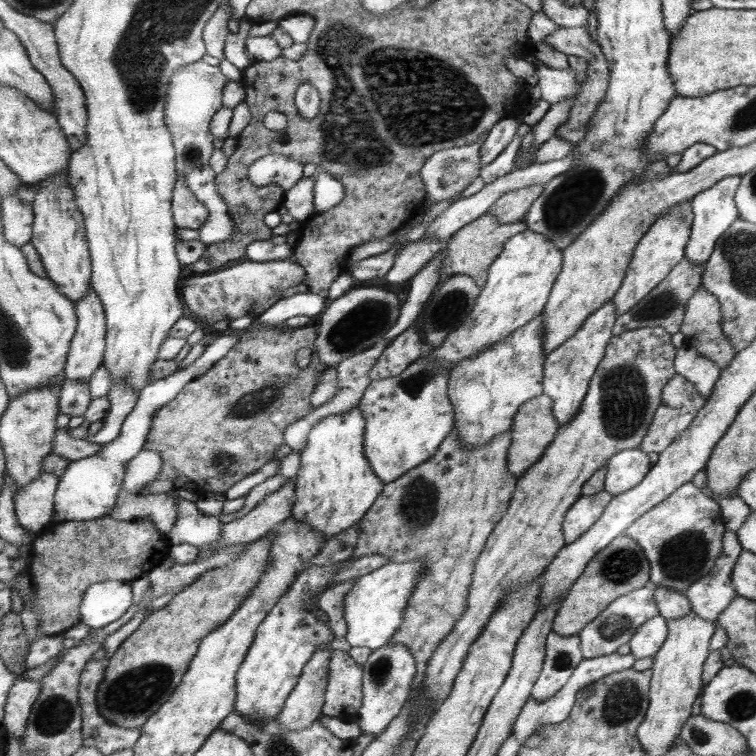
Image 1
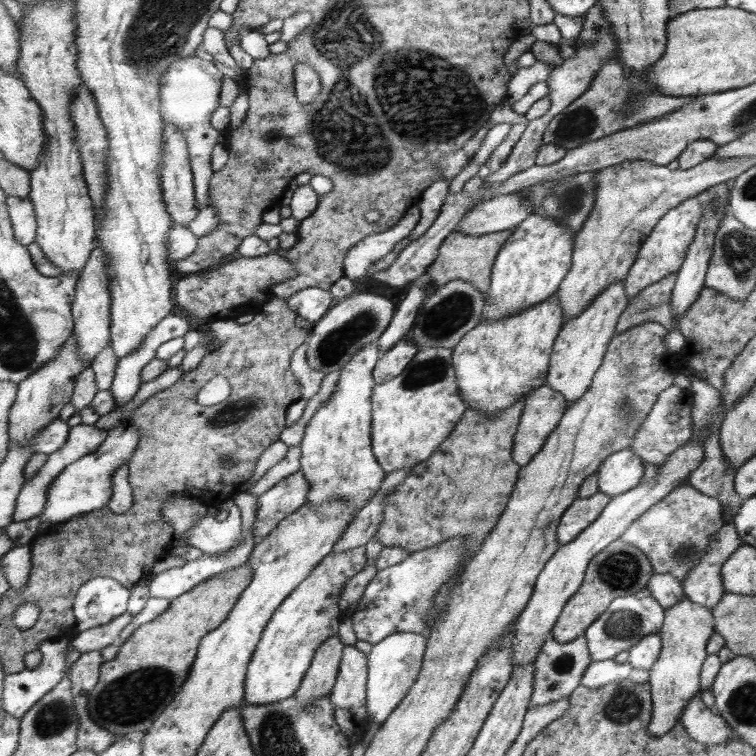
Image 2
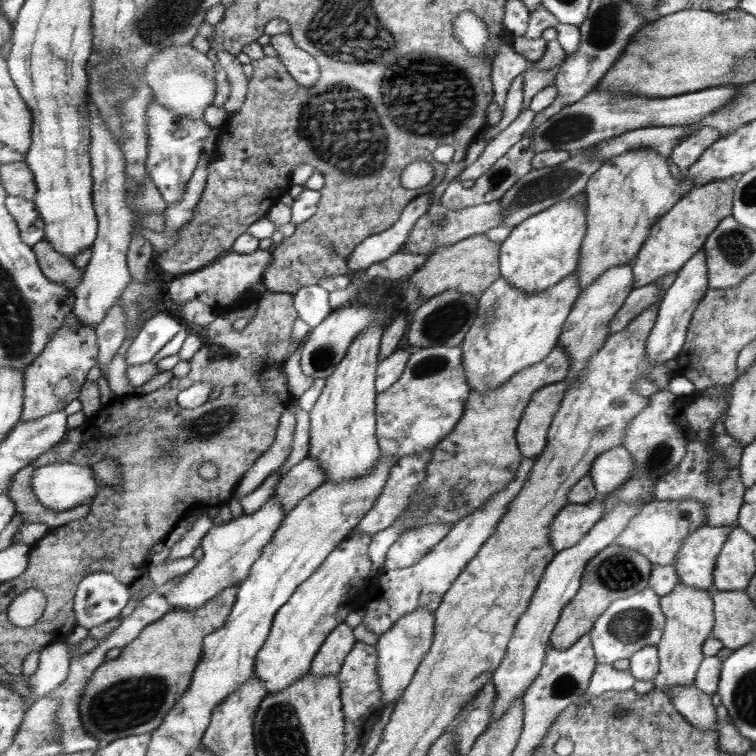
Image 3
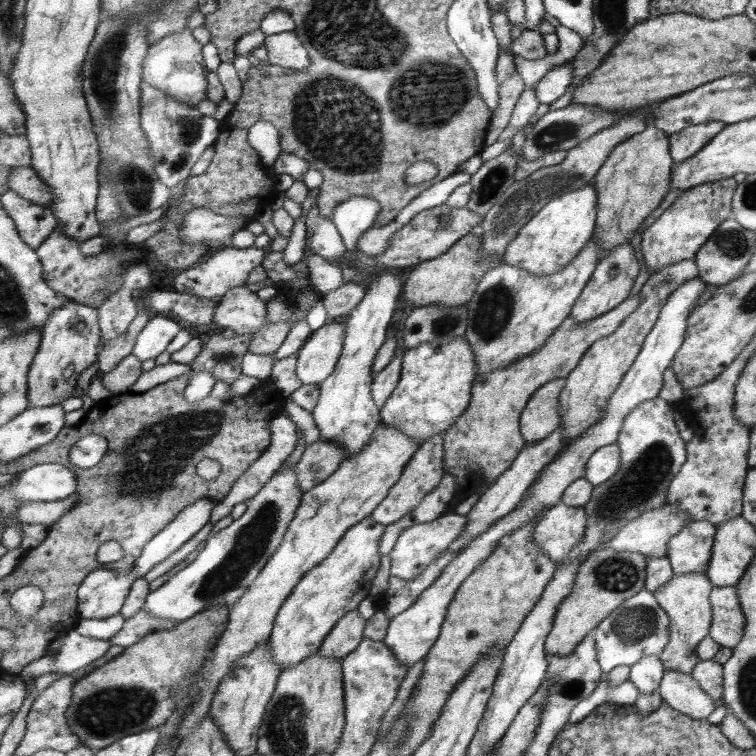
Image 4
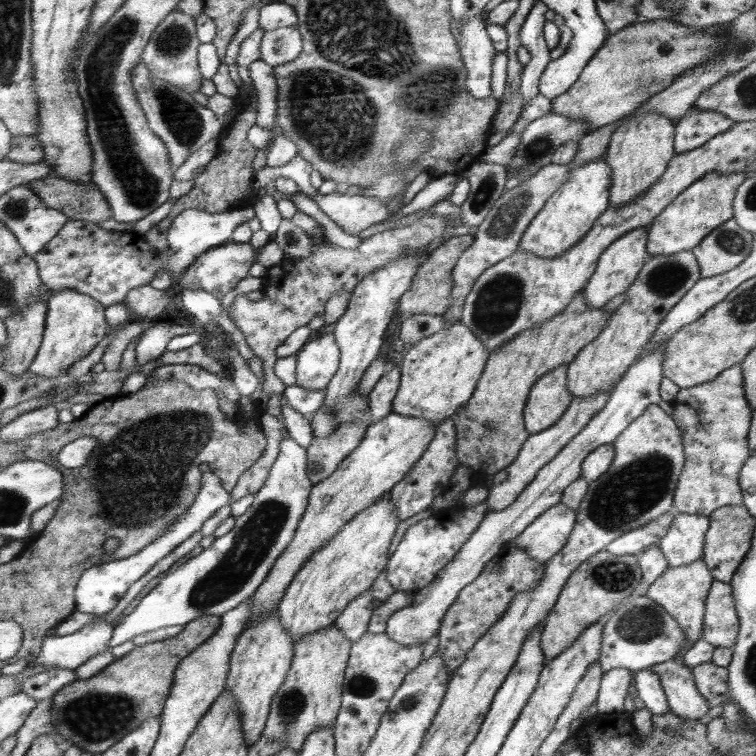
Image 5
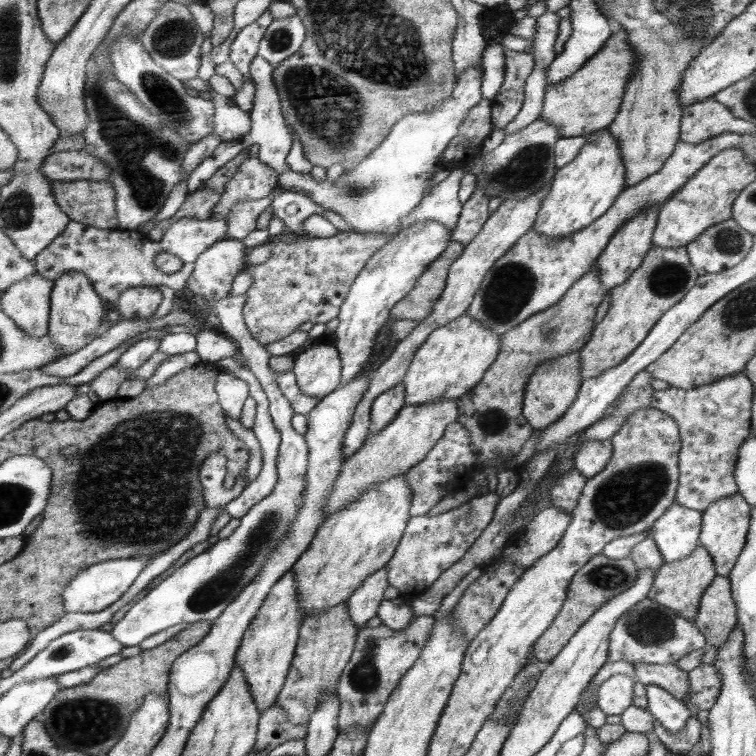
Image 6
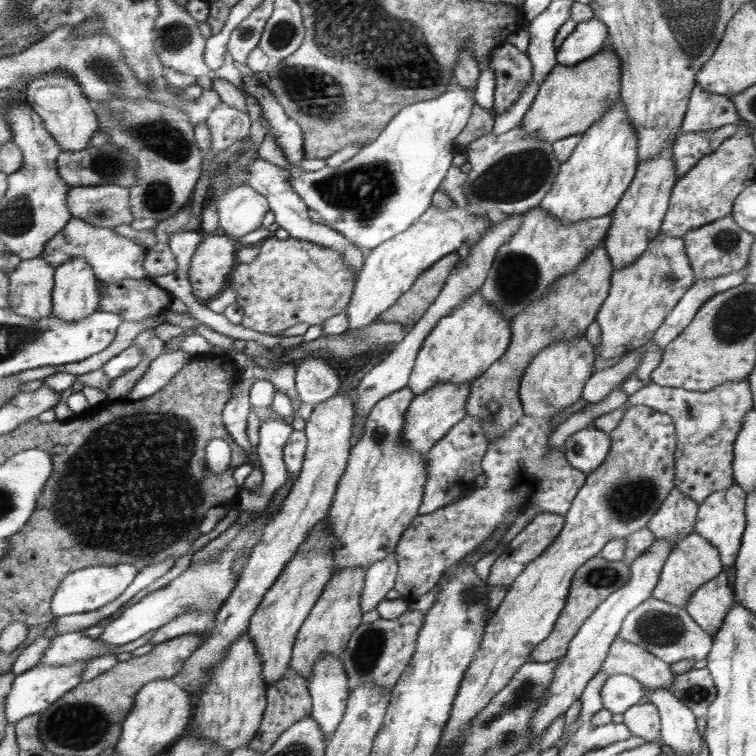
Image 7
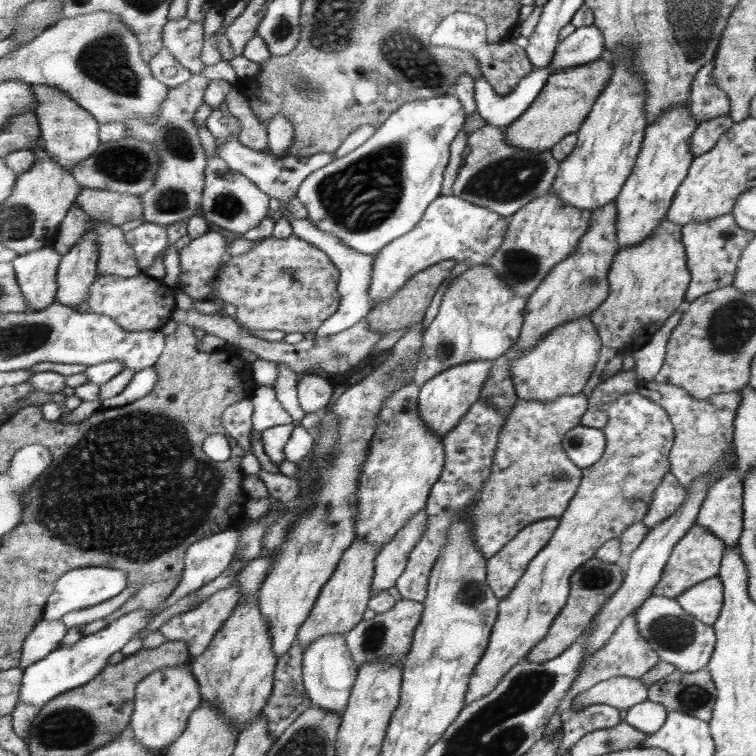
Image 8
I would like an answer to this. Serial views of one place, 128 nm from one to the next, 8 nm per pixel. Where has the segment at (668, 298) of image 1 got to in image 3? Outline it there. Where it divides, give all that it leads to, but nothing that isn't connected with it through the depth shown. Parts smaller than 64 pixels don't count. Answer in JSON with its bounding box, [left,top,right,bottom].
[610,283,661,333]

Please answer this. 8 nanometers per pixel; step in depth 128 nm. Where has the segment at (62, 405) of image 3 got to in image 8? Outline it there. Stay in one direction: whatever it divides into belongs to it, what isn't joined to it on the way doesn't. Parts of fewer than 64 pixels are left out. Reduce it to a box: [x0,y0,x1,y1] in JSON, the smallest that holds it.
[56,217,103,308]

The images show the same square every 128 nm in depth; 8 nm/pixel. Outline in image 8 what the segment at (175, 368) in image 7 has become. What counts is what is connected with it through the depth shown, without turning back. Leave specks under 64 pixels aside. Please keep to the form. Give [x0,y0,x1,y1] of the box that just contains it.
[102,365,159,408]

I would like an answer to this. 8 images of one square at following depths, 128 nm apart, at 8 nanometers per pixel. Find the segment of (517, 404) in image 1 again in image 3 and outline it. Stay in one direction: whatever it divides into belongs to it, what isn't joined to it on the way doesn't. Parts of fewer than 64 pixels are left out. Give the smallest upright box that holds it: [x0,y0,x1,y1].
[461,270,581,393]

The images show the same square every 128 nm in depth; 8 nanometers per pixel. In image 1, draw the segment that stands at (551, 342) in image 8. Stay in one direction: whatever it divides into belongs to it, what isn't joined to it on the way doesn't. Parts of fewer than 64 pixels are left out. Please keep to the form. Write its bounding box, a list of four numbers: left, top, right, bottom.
[509,394,562,478]

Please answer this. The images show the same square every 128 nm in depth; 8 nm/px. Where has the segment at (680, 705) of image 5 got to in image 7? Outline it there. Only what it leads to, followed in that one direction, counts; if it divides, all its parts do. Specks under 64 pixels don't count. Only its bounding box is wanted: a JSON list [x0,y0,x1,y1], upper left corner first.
[599,634,675,691]

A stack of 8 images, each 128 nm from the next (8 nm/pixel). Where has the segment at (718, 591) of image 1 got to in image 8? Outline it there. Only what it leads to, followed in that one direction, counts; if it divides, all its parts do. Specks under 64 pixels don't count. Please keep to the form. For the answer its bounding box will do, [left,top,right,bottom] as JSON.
[642,472,686,527]

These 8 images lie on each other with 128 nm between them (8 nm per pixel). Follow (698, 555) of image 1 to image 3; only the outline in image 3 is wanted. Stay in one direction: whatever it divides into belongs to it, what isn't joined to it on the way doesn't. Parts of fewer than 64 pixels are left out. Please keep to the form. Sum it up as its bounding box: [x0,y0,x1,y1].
[616,498,704,566]

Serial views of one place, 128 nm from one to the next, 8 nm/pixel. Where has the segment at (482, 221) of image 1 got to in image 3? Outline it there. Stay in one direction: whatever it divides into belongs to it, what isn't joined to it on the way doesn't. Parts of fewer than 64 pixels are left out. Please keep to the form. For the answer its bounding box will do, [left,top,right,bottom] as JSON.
[409,233,502,299]

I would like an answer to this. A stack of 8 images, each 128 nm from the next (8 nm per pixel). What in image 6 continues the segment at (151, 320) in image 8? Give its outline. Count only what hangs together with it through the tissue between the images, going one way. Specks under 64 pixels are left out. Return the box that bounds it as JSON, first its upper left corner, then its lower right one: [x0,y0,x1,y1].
[117,286,163,319]

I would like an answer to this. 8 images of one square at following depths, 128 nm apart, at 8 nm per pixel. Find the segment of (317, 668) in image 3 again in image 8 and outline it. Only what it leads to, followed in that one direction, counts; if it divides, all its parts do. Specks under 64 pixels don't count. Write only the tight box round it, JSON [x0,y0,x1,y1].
[373,509,430,594]

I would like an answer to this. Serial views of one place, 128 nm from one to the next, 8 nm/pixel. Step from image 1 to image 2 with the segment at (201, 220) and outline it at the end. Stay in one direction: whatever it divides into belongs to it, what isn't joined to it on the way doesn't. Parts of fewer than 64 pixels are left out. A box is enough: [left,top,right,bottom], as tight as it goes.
[161,121,200,226]

